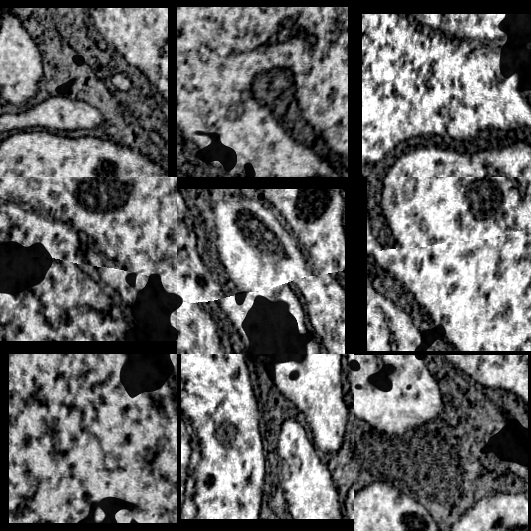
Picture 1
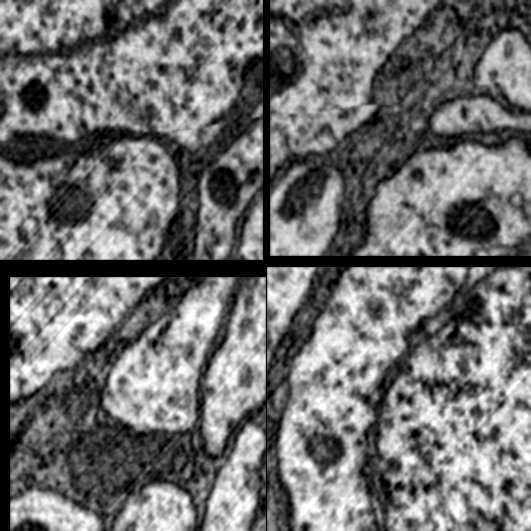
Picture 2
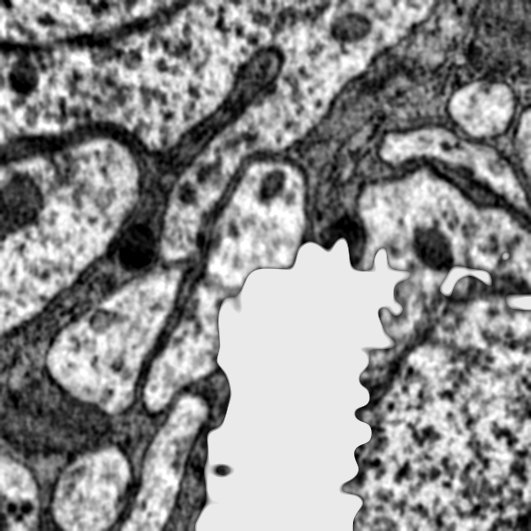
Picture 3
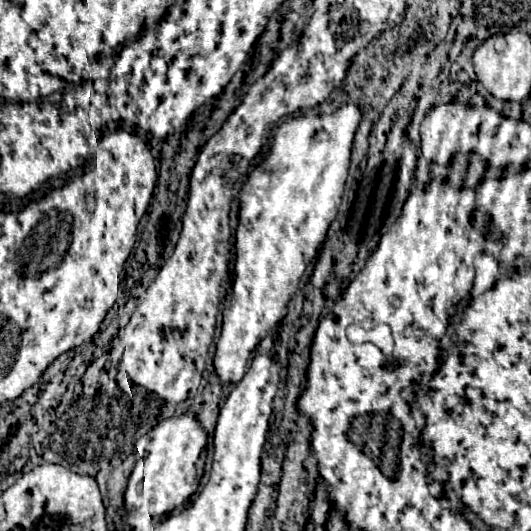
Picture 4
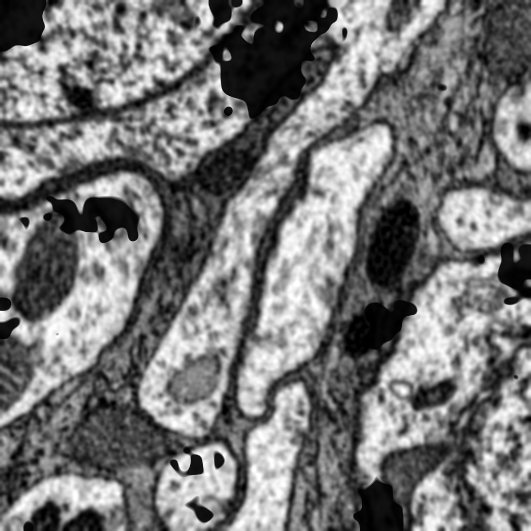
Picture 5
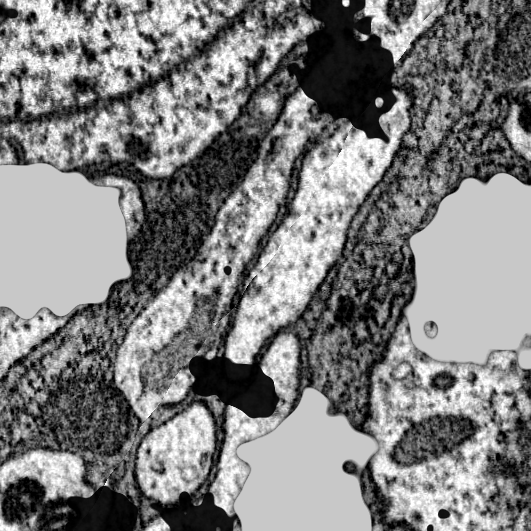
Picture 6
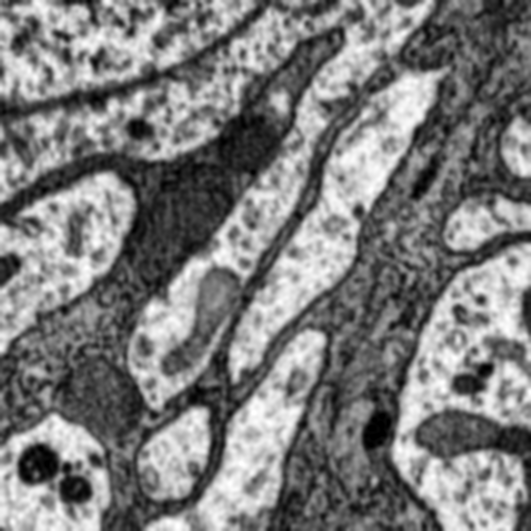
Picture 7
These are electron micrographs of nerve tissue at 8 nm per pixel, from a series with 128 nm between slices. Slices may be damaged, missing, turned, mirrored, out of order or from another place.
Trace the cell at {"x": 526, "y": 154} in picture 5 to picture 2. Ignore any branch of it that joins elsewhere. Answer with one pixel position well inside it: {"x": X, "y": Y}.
{"x": 505, "y": 73}

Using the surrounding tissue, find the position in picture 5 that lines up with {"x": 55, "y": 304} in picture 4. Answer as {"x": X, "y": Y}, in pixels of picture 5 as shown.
{"x": 66, "y": 331}

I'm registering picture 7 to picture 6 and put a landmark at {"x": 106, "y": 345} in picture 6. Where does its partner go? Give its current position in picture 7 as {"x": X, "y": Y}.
{"x": 114, "y": 336}

